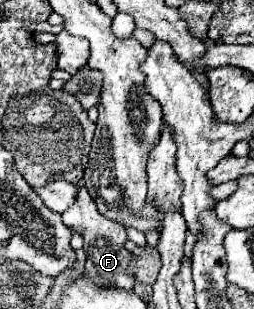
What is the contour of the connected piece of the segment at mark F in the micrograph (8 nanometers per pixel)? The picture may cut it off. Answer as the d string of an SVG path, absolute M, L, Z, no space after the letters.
M85 188L79 190L77 202L69 210L65 210L61 216L63 216L65 226L71 226L71 230L79 232L85 238L85 246L83 246L83 250L87 254L87 264L83 270L85 278L93 280L93 284L97 284L97 286L117 286L121 290L133 292L135 278L129 278L129 262L133 262L133 254L125 248L125 242L127 242L125 228L121 224L101 216L97 212L93 198L89 196L89 192Z

